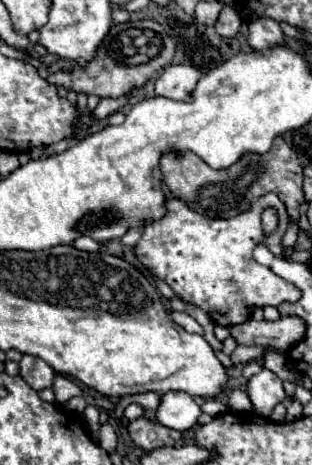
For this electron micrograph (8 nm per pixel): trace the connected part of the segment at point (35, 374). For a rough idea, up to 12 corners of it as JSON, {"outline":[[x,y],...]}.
{"outline":[[32,355],[20,361],[20,377],[34,389],[52,387],[54,369]]}

